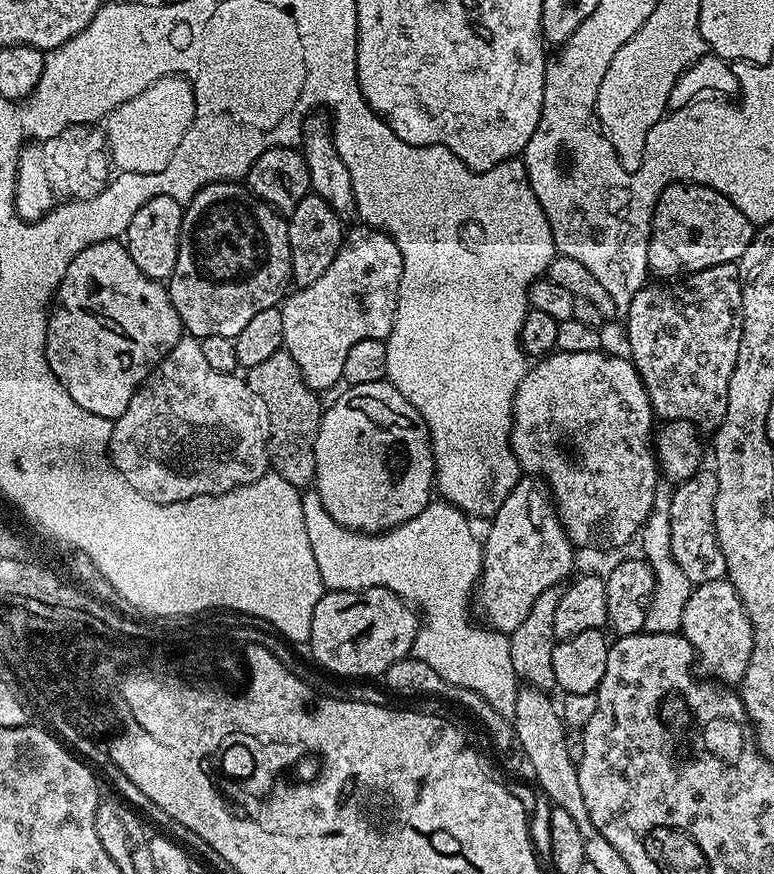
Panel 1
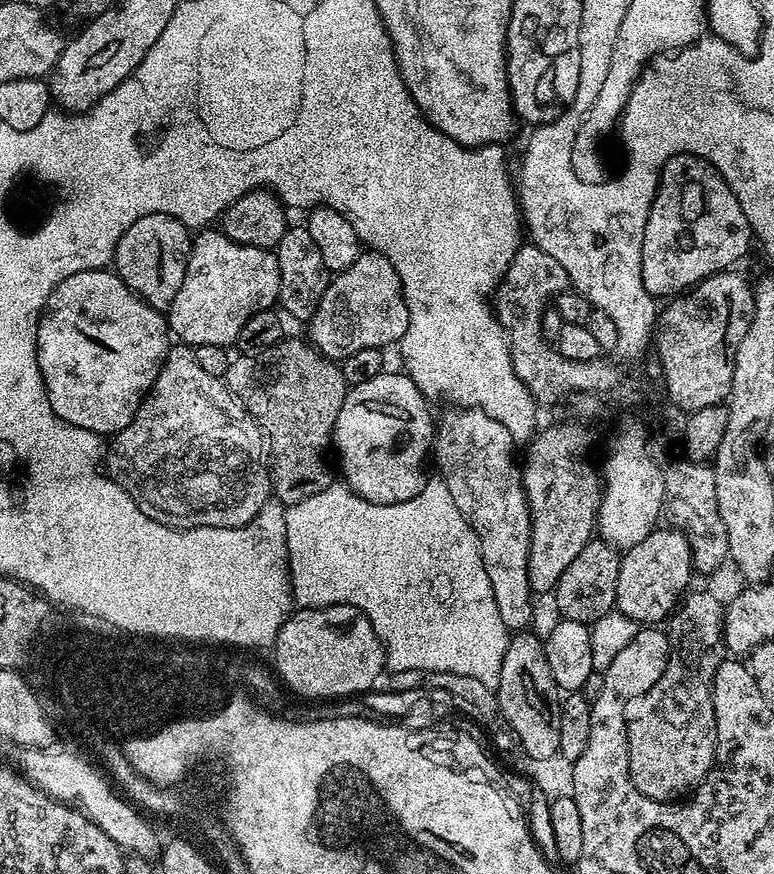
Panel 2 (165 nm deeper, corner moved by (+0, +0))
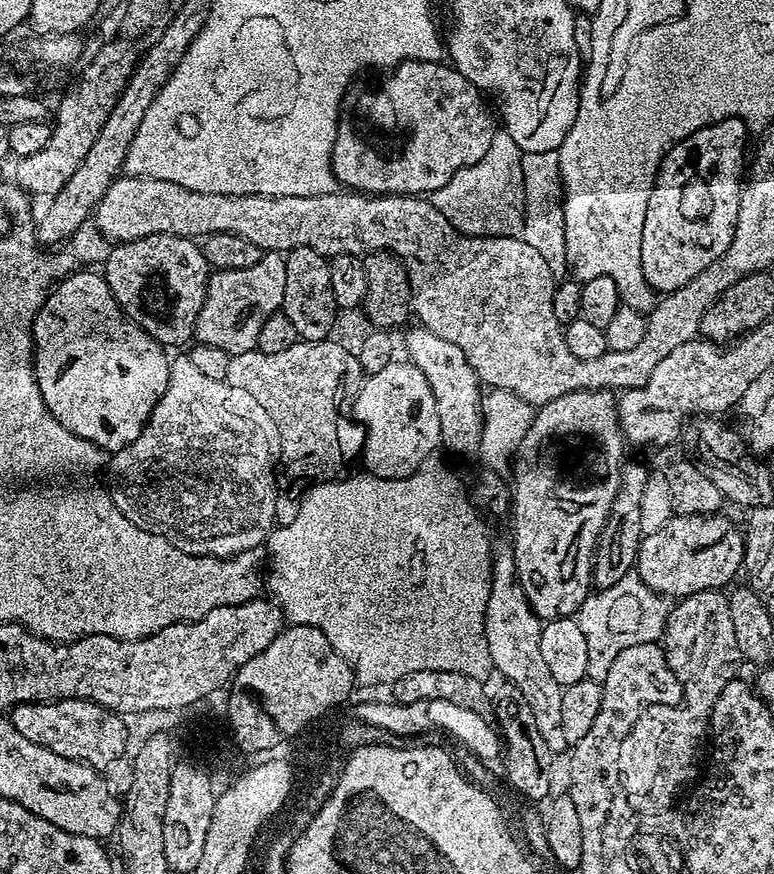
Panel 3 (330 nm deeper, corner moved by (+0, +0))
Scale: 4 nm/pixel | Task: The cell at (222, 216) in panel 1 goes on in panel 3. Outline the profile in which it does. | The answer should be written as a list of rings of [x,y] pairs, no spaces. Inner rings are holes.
[[[264,252],[254,266],[246,266],[246,270],[216,270],[208,277],[206,298],[202,302],[202,310],[196,319],[195,339],[201,344],[218,346],[218,350],[226,350],[232,357],[251,352],[258,342],[258,330],[262,330],[262,322],[270,318],[270,314],[281,311],[286,290],[286,259],[278,252]]]

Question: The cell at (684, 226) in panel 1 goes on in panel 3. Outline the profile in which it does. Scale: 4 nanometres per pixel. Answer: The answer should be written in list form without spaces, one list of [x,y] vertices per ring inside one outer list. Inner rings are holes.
[[[731,116],[690,134],[681,144],[675,144],[664,153],[656,185],[652,187],[650,202],[646,206],[646,222],[642,226],[642,274],[646,274],[646,282],[653,292],[665,294],[684,288],[694,274],[706,270],[706,266],[730,246],[738,222],[742,187],[740,167],[744,164],[744,139],[748,132],[749,127],[744,121]]]

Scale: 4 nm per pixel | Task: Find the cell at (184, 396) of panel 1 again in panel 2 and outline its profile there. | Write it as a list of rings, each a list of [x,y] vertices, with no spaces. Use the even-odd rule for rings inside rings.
[[[176,342],[171,345],[164,359],[164,365],[160,368],[160,373],[156,381],[152,383],[143,402],[138,406],[130,426],[126,426],[122,431],[115,433],[111,437],[106,448],[106,474],[115,484],[122,486],[136,499],[136,503],[143,506],[149,513],[159,514],[167,523],[173,526],[191,526],[193,528],[241,528],[246,526],[262,510],[264,504],[269,503],[272,492],[272,478],[270,475],[270,457],[266,447],[266,437],[254,417],[248,413],[244,403],[228,389],[221,377],[214,374],[206,374],[198,366],[198,361],[194,358],[192,348],[183,342]]]

